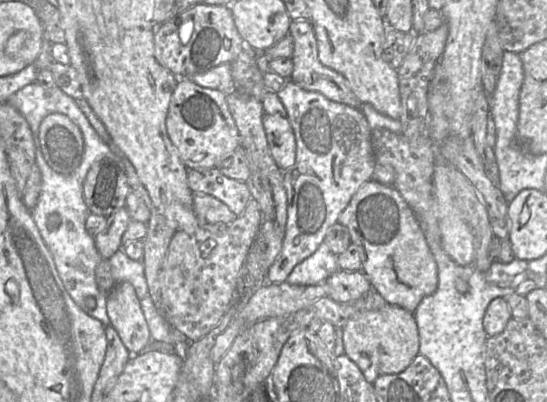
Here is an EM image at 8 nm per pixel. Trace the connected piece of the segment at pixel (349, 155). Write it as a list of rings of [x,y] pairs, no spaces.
[[[292,80],[277,95],[286,108],[286,117],[295,135],[296,160],[292,167],[284,170],[284,186],[288,199],[285,236],[280,253],[266,273],[267,283],[286,282],[294,267],[319,248],[328,229],[337,223],[340,213],[353,195],[366,181],[373,179],[377,165],[371,142],[372,129],[359,109],[332,101],[319,92],[305,90]]]

